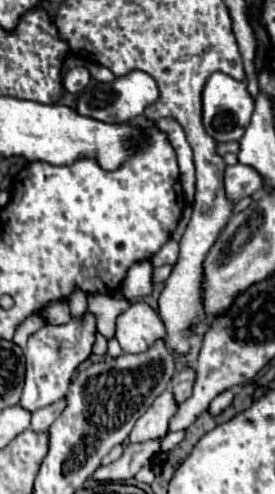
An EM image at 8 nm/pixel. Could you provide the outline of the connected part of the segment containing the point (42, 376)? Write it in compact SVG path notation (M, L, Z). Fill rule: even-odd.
M86 311L84 317L72 315L72 319L64 325L46 323L42 329L32 333L24 349L26 383L24 383L20 405L30 413L34 413L36 409L62 399L70 389L70 381L74 377L76 367L90 357L94 341L96 341L96 319L90 311Z

